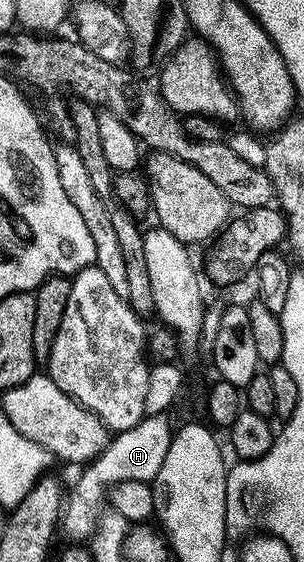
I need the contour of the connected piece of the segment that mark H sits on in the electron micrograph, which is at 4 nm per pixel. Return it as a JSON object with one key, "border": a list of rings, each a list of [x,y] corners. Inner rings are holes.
{"border":[[[154,414],[145,418],[137,428],[129,433],[116,435],[102,455],[84,467],[84,472],[75,486],[75,495],[70,495],[61,519],[62,533],[67,533],[72,543],[83,544],[86,538],[94,537],[101,520],[99,501],[114,488],[126,482],[154,483],[165,459],[172,447],[175,426],[171,424],[170,415]]]}

